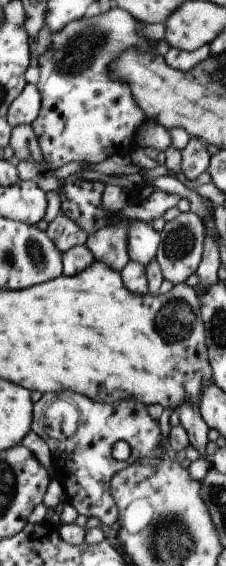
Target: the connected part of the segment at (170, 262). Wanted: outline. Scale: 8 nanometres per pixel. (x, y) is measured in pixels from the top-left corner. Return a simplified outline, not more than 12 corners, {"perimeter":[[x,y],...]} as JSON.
{"perimeter":[[180,212],[159,233],[163,279],[184,284],[203,254],[203,221]]}

